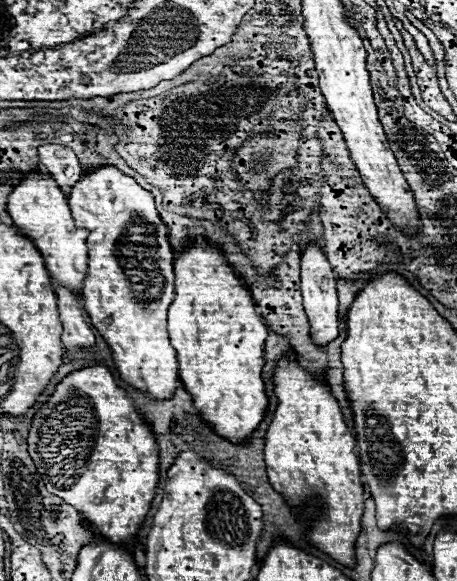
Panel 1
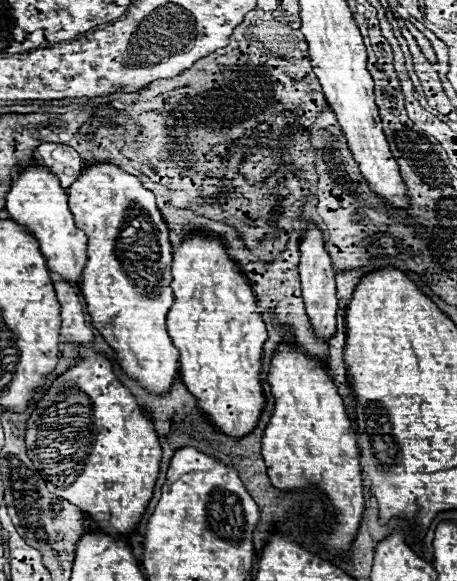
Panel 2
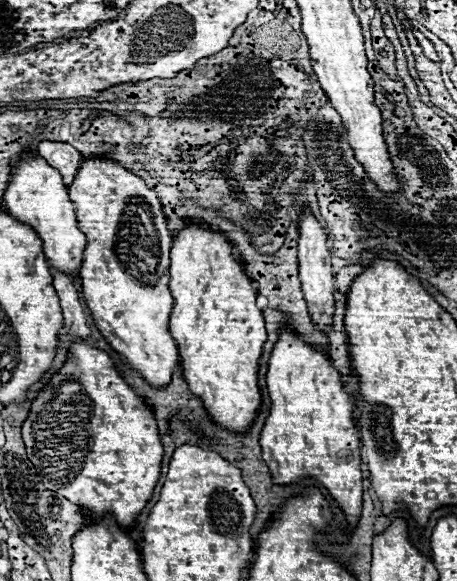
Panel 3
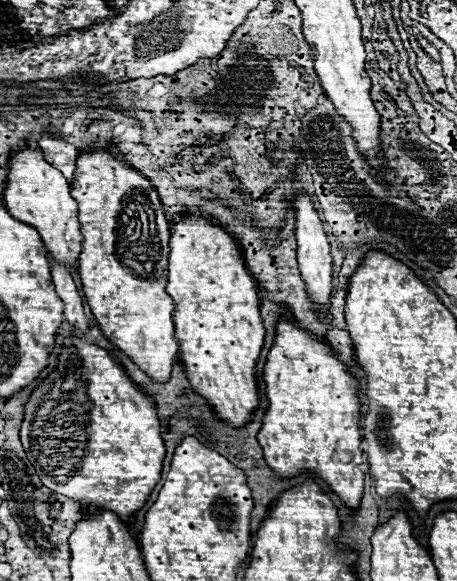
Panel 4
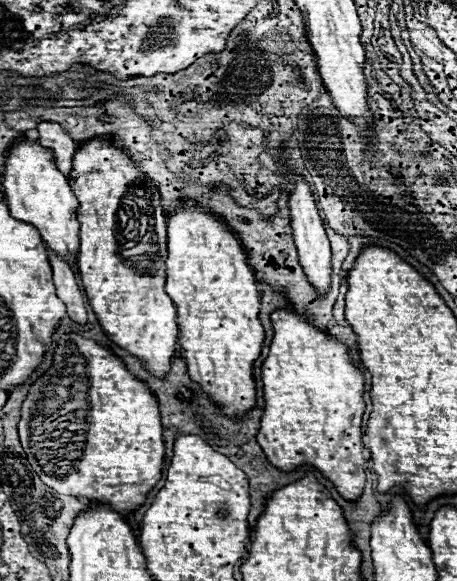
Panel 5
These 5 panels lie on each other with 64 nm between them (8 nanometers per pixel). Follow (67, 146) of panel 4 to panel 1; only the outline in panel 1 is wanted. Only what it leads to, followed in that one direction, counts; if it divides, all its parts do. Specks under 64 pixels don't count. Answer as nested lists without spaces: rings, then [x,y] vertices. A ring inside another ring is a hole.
[[[44,144],[38,148],[38,156],[40,156],[40,162],[48,168],[48,172],[54,176],[54,180],[66,194],[84,174],[76,154],[66,146]]]

